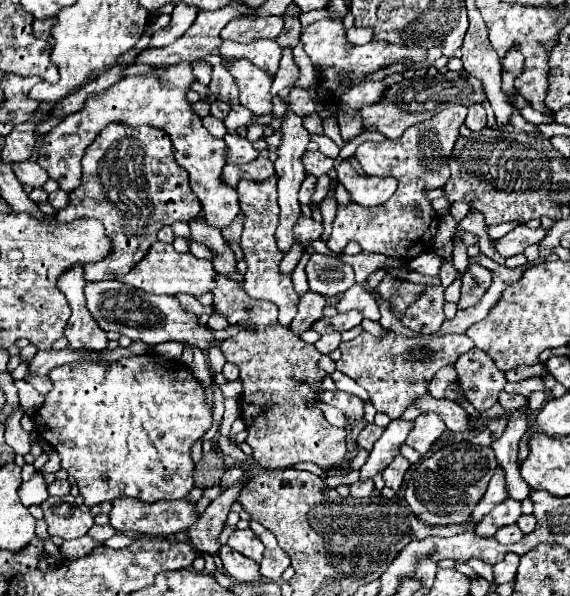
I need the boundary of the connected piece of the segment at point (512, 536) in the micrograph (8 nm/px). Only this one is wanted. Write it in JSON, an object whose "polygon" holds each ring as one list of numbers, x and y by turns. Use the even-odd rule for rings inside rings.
{"polygon":[[516,524,506,526,506,528,500,528,500,530,494,534,494,538,496,538,500,544,514,544,514,542,518,542,522,536,524,536,524,534,522,534,522,530,520,530]]}

